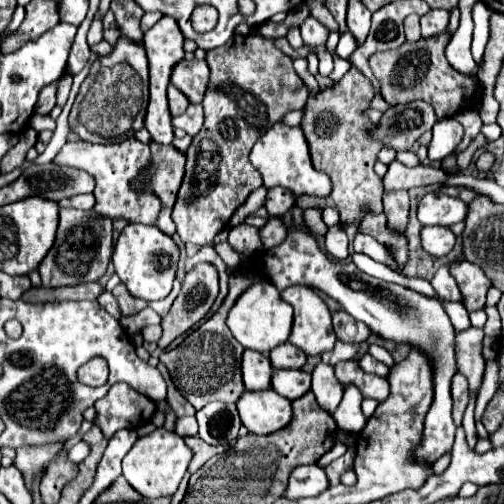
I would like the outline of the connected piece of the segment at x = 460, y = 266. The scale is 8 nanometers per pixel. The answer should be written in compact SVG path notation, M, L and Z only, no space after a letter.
M461 260L461 262L453 262L449 272L457 280L457 284L459 284L461 292L463 292L465 308L467 310L479 310L483 306L483 276L481 276L481 268Z

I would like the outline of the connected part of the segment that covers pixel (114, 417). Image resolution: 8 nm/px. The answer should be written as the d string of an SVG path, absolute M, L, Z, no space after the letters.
M115 384L107 396L97 400L97 418L95 424L101 426L103 434L111 438L117 430L127 426L141 426L147 416L147 422L153 418L157 406L145 394L129 388L129 384Z

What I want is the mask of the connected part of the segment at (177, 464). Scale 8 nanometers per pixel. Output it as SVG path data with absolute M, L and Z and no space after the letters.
M157 428L155 432L139 438L133 448L127 452L123 460L123 476L129 482L131 488L141 492L145 498L161 498L161 496L173 496L181 478L187 472L187 466L193 458L193 452L187 448L181 436L175 432L169 432L165 428Z

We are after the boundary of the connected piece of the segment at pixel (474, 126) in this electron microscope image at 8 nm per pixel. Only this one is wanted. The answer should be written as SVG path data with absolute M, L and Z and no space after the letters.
M465 110L465 112L457 114L455 118L457 118L457 120L463 124L463 128L465 128L465 136L463 136L463 140L461 140L459 148L457 148L457 152L461 152L461 150L465 150L465 148L479 136L483 122L481 122L477 110Z

